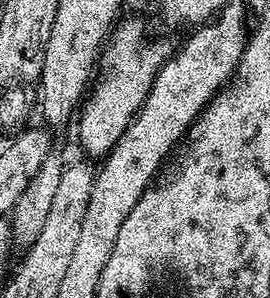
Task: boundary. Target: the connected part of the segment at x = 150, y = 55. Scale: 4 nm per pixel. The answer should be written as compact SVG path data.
M124 20L113 29L112 39L101 50L100 70L102 66L102 73L97 73L96 79L93 81L92 87L80 108L82 121L78 124L76 135L82 141L83 153L90 155L91 152L92 155L98 156L97 158L105 157L106 153L113 148L116 141L124 134L124 130L134 119L136 110L141 108L142 103L146 100L146 95L158 71L161 70L162 65L166 63L172 52L172 48L169 48L162 40L146 41L146 28L140 21Z

